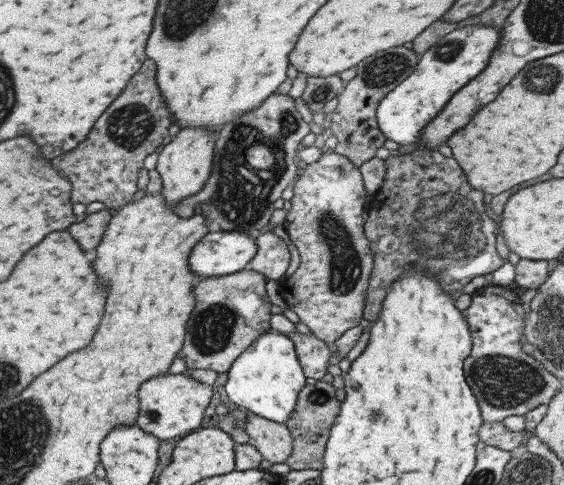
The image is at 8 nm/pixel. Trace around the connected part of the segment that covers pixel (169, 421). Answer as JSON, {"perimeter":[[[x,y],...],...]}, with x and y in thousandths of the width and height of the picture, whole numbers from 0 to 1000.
{"perimeter":[[[294,767],[257,786],[246,802],[246,852],[243,878],[282,907],[326,901],[358,878],[365,841],[376,823],[376,796],[324,769]]]}

